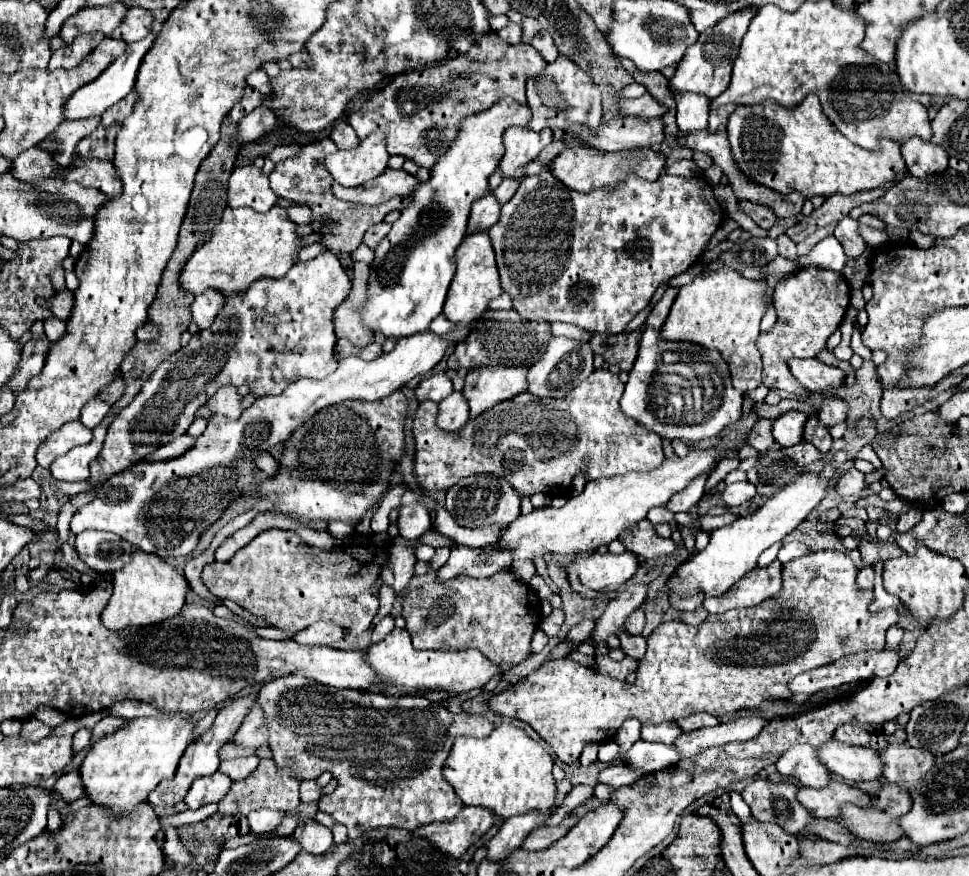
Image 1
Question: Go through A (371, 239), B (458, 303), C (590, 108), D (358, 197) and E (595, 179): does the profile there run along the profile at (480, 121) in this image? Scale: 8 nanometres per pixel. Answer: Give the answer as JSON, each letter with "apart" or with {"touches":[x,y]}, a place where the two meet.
{"A":{"touches":[384,237]},"B":{"touches":[453,274]},"C":{"touches":[531,113]},"D":{"touches":[413,190]},"E":"apart"}

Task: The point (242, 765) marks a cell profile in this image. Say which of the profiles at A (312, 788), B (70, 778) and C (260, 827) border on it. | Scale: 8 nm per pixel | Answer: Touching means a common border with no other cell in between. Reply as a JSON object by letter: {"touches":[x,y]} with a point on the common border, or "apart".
{"A":"apart","B":"apart","C":"apart"}

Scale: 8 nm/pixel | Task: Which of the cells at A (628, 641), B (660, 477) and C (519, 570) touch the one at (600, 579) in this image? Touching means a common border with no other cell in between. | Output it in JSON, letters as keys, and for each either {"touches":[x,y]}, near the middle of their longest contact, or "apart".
{"A":"apart","B":{"touches":[587,552]},"C":"apart"}

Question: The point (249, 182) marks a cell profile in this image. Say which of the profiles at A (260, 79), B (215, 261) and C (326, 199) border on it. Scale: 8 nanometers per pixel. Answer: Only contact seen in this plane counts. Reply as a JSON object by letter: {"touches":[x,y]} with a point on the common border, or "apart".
{"A":"apart","B":{"touches":[251,208]},"C":{"touches":[271,188]}}

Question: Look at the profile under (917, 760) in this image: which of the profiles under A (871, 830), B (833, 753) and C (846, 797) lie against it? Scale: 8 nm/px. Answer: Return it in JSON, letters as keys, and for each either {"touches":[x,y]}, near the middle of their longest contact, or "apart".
{"A":{"touches":[897,785]},"B":{"touches":[884,765]},"C":"apart"}

